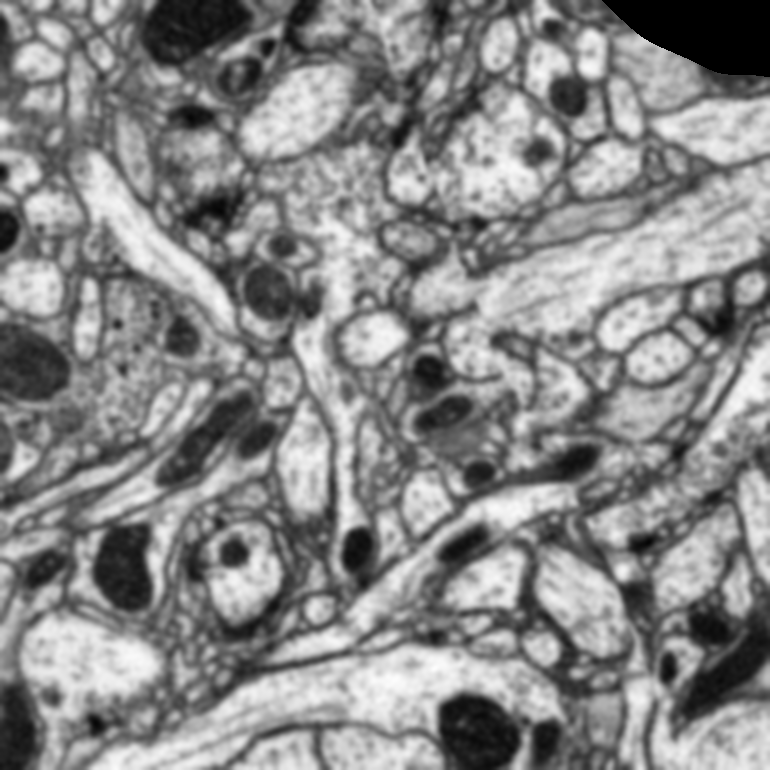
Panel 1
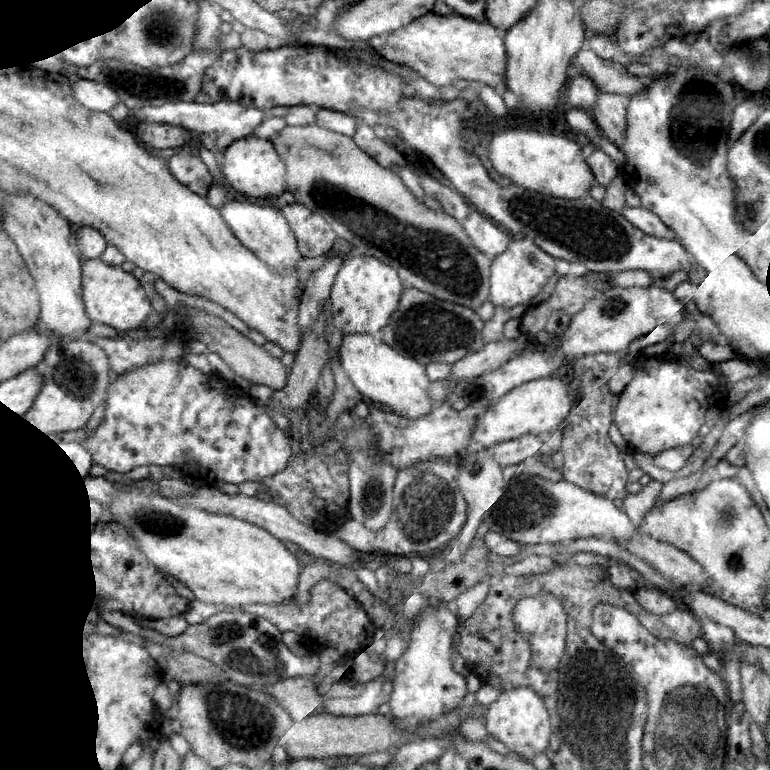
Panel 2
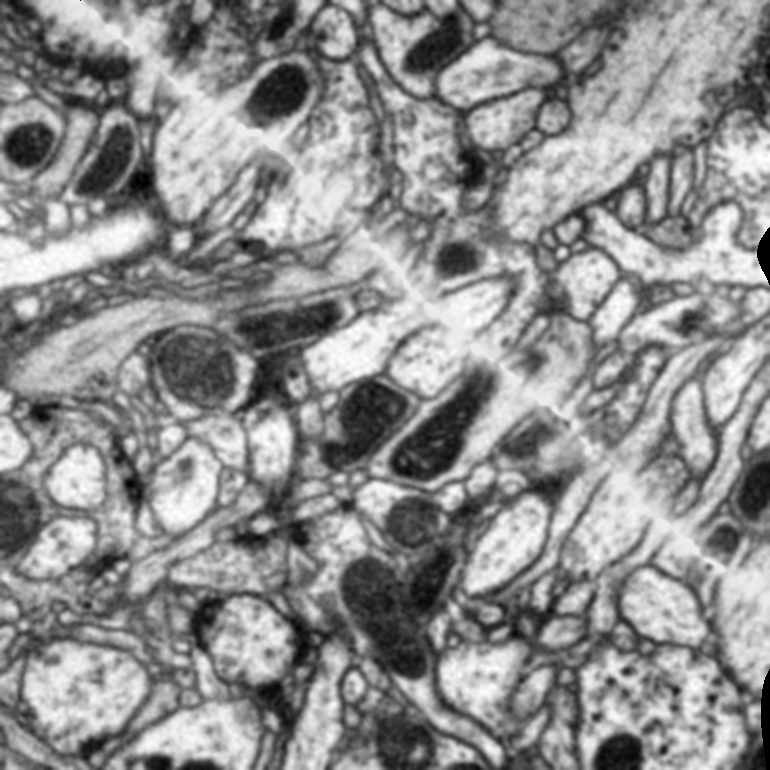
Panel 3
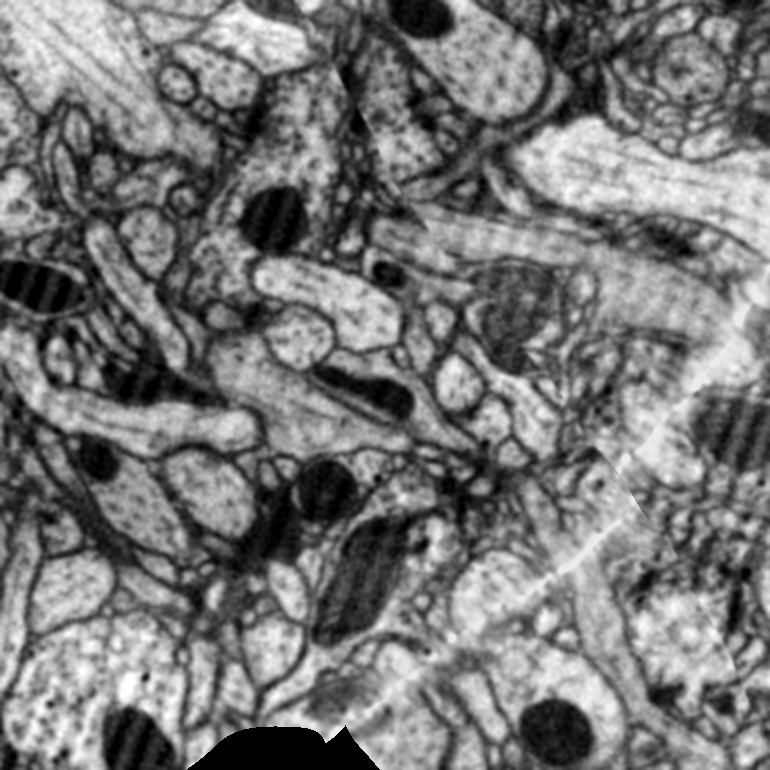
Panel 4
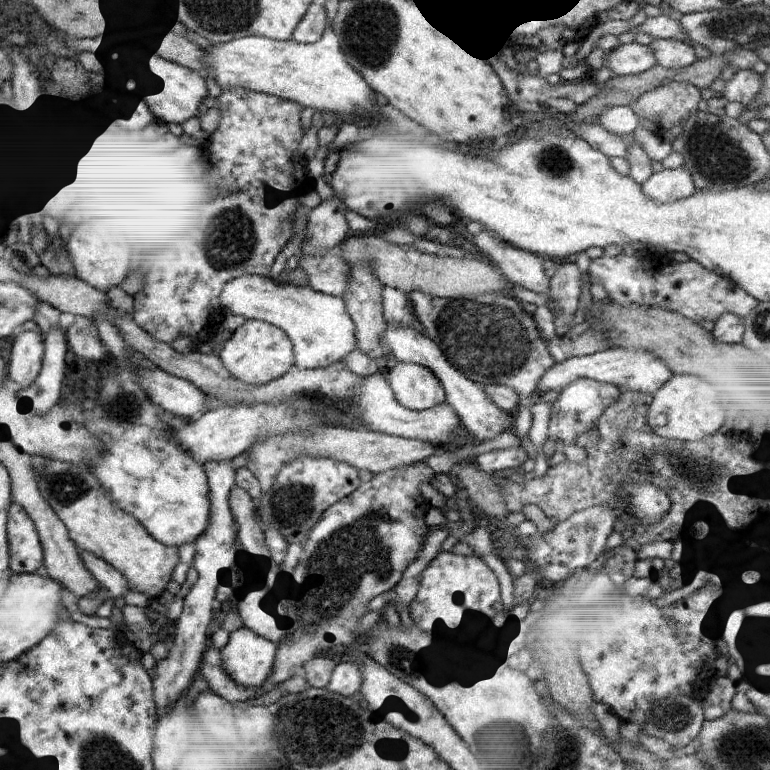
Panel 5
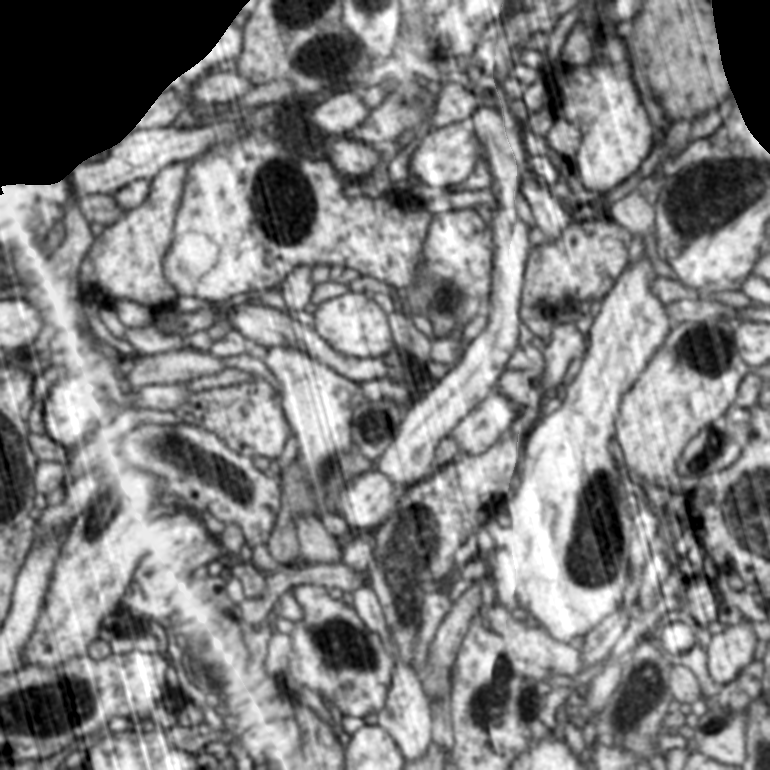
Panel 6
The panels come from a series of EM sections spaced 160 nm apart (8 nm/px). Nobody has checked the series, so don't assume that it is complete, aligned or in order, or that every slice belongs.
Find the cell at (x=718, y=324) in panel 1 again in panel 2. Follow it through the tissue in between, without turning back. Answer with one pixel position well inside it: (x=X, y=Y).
(x=187, y=166)

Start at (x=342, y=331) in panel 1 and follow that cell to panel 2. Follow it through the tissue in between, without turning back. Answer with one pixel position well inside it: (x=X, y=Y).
(x=382, y=377)

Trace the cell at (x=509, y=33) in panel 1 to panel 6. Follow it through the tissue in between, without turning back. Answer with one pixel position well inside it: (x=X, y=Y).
(x=754, y=342)

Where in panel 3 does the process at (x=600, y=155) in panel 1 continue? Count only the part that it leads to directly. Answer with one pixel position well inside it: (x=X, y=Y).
(x=497, y=124)

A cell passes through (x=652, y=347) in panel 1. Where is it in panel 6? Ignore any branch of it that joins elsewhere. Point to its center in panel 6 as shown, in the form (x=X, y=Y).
(x=446, y=157)

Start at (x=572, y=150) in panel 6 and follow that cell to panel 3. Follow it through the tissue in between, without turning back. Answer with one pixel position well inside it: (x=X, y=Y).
(x=553, y=116)

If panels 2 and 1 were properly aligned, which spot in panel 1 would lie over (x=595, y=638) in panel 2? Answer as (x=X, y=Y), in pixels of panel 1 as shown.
(x=82, y=402)

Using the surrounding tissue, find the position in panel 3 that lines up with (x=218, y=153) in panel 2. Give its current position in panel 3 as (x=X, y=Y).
(x=598, y=259)

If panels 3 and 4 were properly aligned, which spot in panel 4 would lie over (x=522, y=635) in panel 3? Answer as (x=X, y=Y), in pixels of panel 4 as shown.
(x=223, y=607)

